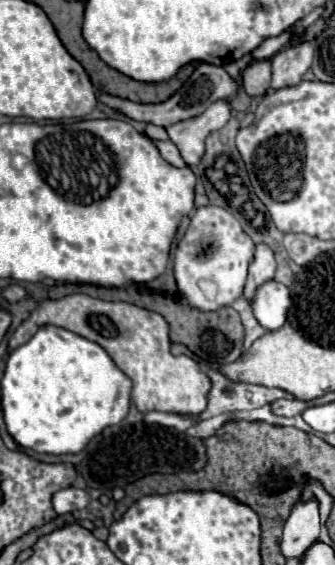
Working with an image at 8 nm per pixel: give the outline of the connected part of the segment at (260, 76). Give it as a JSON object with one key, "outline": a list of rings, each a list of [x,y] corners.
{"outline":[[[253,62],[245,72],[243,72],[243,88],[249,96],[265,96],[269,90],[269,80],[271,80],[271,62]]]}

